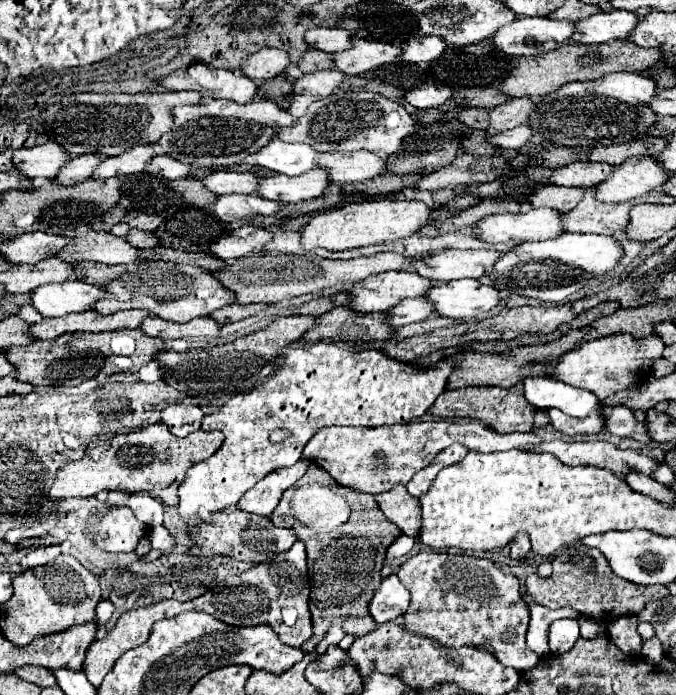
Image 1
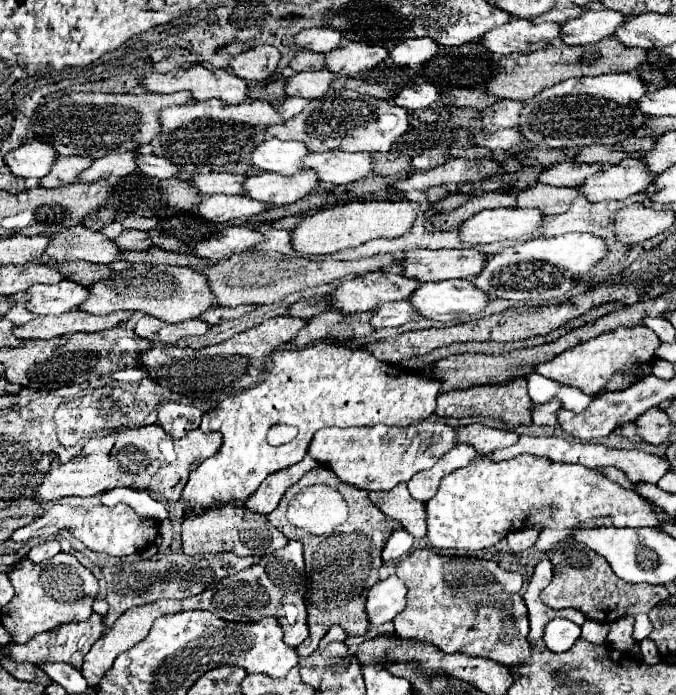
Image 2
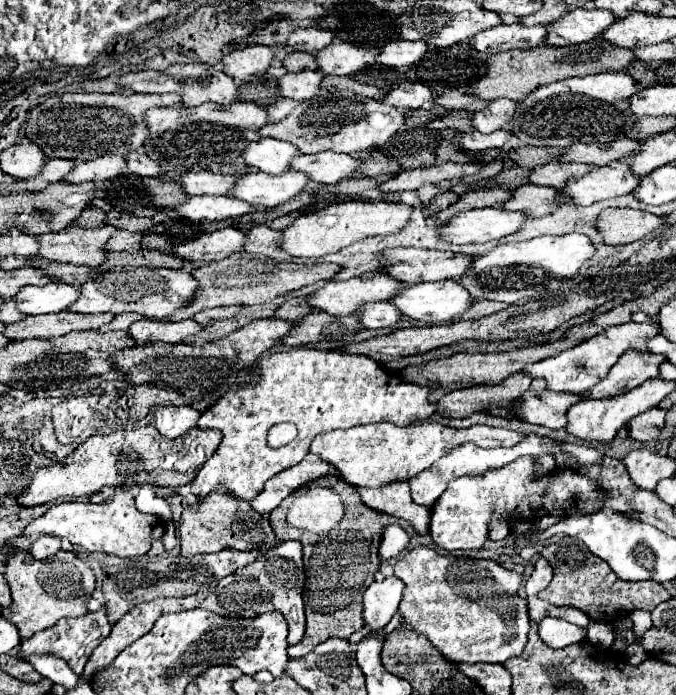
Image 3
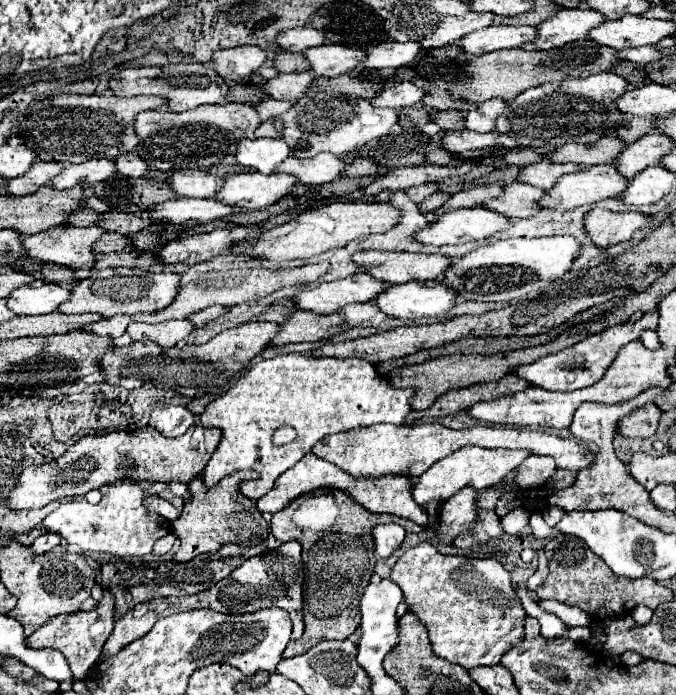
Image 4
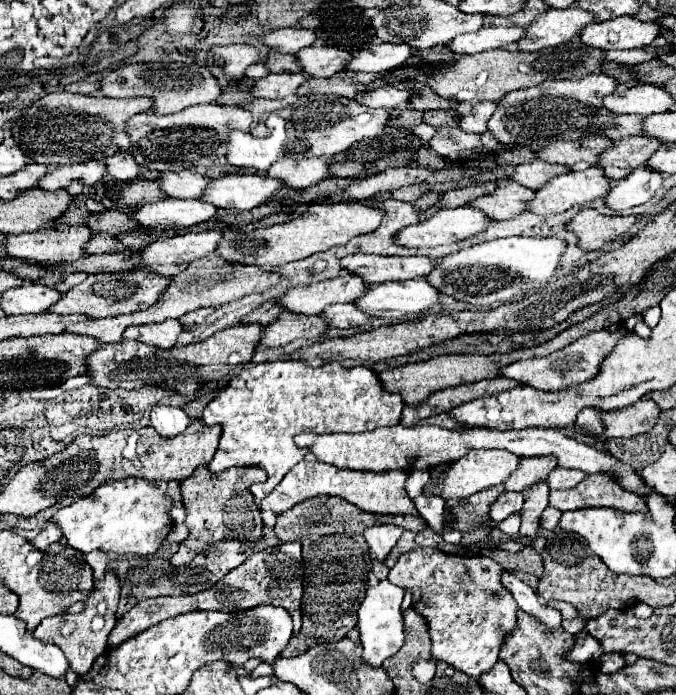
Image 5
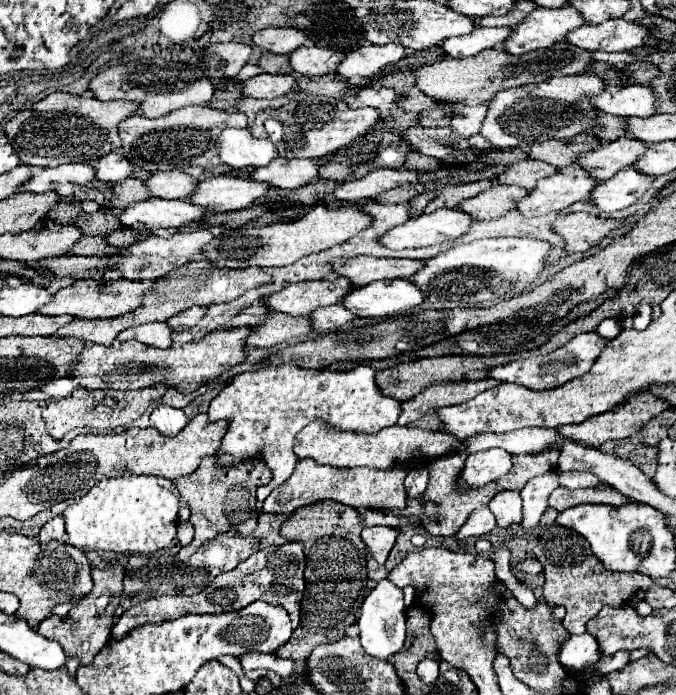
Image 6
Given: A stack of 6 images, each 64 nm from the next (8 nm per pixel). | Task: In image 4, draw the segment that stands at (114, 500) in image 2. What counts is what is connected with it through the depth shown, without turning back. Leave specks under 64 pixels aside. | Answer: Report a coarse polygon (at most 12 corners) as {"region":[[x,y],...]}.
{"region":[[156,496],[144,498],[150,512],[164,516],[168,522],[180,516],[168,500]]}

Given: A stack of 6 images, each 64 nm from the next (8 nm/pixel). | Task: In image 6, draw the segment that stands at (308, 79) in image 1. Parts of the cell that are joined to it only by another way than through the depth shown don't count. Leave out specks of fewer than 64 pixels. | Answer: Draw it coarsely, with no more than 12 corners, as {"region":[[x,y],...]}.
{"region":[[260,74],[242,84],[244,96],[278,98],[296,84],[292,74]]}

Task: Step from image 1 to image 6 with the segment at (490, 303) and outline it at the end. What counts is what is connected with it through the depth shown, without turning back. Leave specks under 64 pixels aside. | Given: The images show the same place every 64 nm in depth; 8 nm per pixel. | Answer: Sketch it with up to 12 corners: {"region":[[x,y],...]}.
{"region":[[410,280],[356,288],[344,306],[360,318],[384,318],[426,302]]}

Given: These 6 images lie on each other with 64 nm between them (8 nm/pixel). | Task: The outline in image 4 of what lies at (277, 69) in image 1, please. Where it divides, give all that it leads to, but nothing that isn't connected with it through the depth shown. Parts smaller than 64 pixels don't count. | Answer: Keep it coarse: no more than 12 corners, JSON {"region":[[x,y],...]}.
{"region":[[238,46],[214,52],[216,72],[230,84],[250,82],[266,50]]}

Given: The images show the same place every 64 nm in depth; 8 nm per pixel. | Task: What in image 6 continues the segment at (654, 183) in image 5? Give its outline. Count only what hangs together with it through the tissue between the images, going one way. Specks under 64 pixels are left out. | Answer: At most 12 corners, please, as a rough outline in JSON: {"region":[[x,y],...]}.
{"region":[[634,168],[600,182],[592,202],[600,212],[636,204],[654,178]]}

